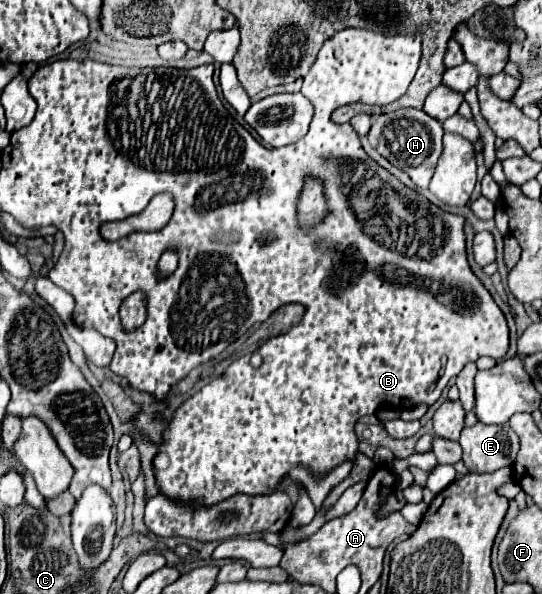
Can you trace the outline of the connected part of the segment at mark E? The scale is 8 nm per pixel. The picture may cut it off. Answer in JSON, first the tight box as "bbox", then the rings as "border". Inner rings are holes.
{"bbox":[460,422,520,474],"border":[[[478,422],[476,426],[462,430],[460,446],[464,450],[462,460],[468,472],[484,474],[512,466],[520,442],[516,432],[512,432],[508,424],[488,426]]]}

